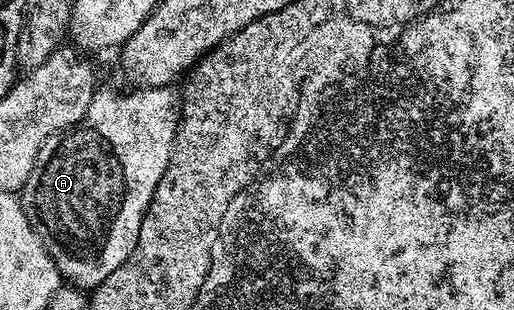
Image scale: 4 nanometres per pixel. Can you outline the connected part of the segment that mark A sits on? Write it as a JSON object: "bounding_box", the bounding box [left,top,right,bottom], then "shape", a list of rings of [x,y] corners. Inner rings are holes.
{"bounding_box":[20,87,180,291],"shape":[[[134,87],[129,90],[131,93],[113,93],[99,88],[86,114],[70,129],[53,133],[40,147],[32,175],[28,175],[20,190],[20,200],[59,273],[71,286],[83,291],[97,289],[101,281],[108,279],[108,275],[132,255],[136,239],[140,239],[140,223],[144,223],[152,195],[174,152],[180,97],[172,90],[170,87]]]}

